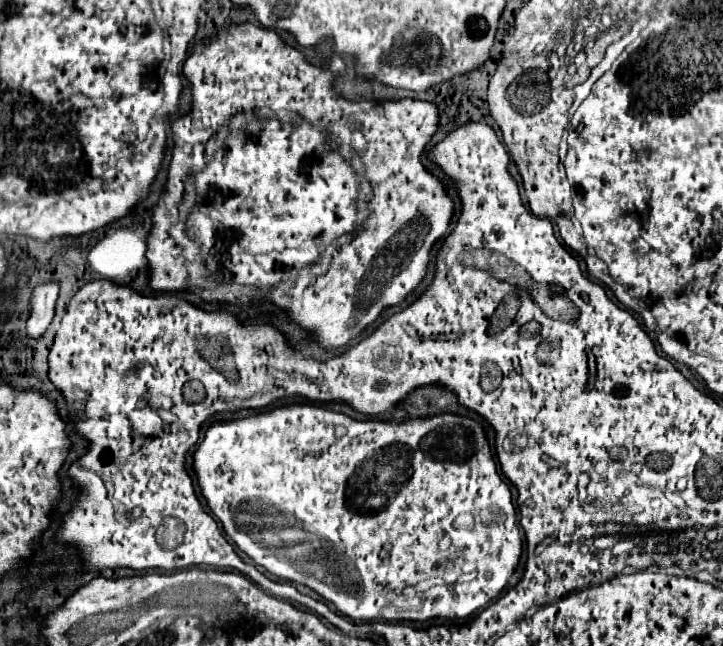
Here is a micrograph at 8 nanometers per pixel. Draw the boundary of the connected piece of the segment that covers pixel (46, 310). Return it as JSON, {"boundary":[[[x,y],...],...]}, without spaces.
{"boundary":[[[47,283],[43,287],[37,287],[31,299],[31,317],[27,321],[27,337],[29,339],[41,339],[47,327],[53,321],[55,313],[55,301],[57,301],[59,287],[55,283]]]}

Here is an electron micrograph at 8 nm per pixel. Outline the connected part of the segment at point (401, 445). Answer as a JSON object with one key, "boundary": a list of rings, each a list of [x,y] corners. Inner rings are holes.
{"boundary":[[[317,403],[279,405],[267,413],[253,413],[247,417],[215,421],[207,429],[205,439],[199,443],[197,451],[193,453],[193,471],[195,471],[197,483],[201,487],[201,493],[207,499],[211,513],[221,521],[227,537],[243,553],[247,553],[257,565],[265,567],[271,575],[291,581],[291,583],[301,583],[301,585],[311,587],[323,599],[331,601],[337,607],[337,611],[351,617],[353,621],[385,619],[385,621],[425,623],[431,619],[465,619],[465,617],[471,617],[473,613],[485,609],[507,587],[509,579],[515,575],[515,571],[519,567],[521,553],[523,553],[523,541],[521,541],[521,533],[519,533],[519,525],[517,525],[517,511],[515,511],[515,505],[511,499],[511,491],[495,465],[483,423],[473,417],[461,417],[461,415],[451,417],[451,415],[453,413],[441,413],[441,415],[433,415],[433,417],[415,417],[415,419],[403,419],[403,421],[375,421],[375,419],[361,419],[359,421],[359,419],[353,419],[349,415],[343,415],[339,411],[327,409]],[[313,451],[319,451],[319,457],[313,457],[311,455]],[[261,509],[265,513],[267,511],[271,513],[271,509],[273,509],[273,513],[279,513],[279,517],[285,517],[285,525],[293,533],[289,533],[287,537],[285,535],[271,535],[271,541],[267,537],[259,535],[259,521],[261,521],[263,529],[267,527],[267,515],[261,515]],[[441,537],[449,537],[453,541],[453,547],[461,553],[459,555],[455,553],[455,557],[443,555],[439,551]],[[411,577],[421,577],[421,585],[425,581],[429,585],[427,585],[427,589],[413,587],[415,589],[413,597],[405,597],[405,591],[403,591],[405,583],[415,585],[415,579],[411,579]]]}

